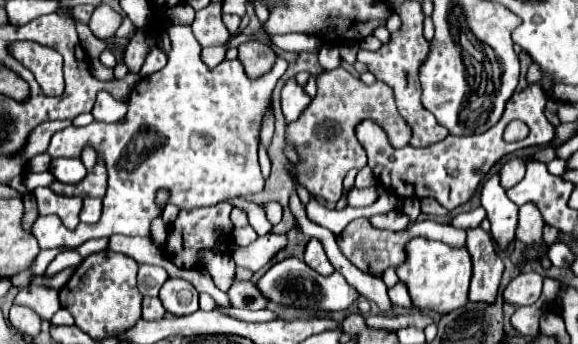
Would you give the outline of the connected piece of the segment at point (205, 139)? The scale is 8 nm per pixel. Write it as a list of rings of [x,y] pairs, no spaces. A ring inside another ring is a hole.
[[[171,25],[167,29],[167,35],[171,39],[171,51],[169,51],[169,63],[157,71],[155,75],[149,75],[141,83],[137,83],[135,91],[131,91],[127,105],[127,117],[125,123],[99,123],[93,121],[87,127],[67,127],[53,135],[51,145],[47,153],[57,157],[81,157],[83,145],[93,145],[97,153],[103,153],[107,173],[109,173],[109,187],[107,195],[103,197],[103,217],[95,225],[77,225],[77,229],[65,229],[61,221],[55,215],[37,217],[33,223],[33,235],[39,241],[41,249],[77,249],[89,239],[95,237],[109,237],[109,235],[141,235],[149,237],[149,225],[151,221],[161,213],[161,209],[155,203],[155,191],[165,187],[171,191],[169,203],[175,203],[179,209],[195,209],[205,207],[213,203],[221,203],[229,197],[247,197],[253,193],[263,191],[265,179],[259,169],[257,161],[257,149],[259,149],[259,131],[261,131],[261,119],[263,111],[269,107],[271,91],[277,83],[277,79],[287,71],[287,59],[277,57],[273,69],[267,75],[261,75],[257,79],[249,79],[241,61],[231,59],[219,63],[213,71],[207,69],[207,65],[199,57],[199,43],[193,37],[191,27]]]

